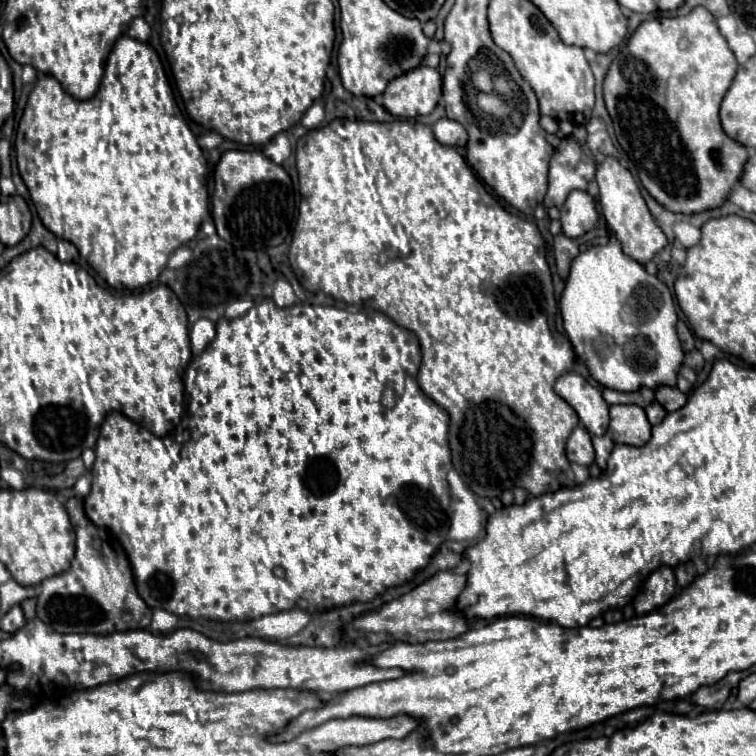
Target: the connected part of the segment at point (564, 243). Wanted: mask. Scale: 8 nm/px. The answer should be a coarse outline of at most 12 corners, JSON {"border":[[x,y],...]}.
{"border":[[554,236],[554,258],[560,278],[568,278],[578,256],[578,240]]}

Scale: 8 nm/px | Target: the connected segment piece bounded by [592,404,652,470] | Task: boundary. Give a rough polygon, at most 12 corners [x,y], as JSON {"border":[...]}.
{"border":[[610,406],[610,428],[592,436],[604,470],[614,446],[644,446],[652,426],[638,406]]}

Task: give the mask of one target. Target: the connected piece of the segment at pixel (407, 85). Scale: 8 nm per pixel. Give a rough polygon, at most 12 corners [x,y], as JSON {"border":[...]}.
{"border":[[420,66],[384,92],[400,118],[430,114],[442,96],[438,70]]}

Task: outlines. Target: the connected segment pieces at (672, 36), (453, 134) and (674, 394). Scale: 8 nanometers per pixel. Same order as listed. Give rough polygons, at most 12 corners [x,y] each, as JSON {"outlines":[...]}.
{"outlines":[[[714,16],[644,20],[604,102],[672,212],[726,202],[746,148],[718,104],[738,62]],[[440,118],[434,136],[440,144],[464,148],[468,134],[462,124]],[[662,386],[656,390],[656,402],[666,412],[676,412],[688,396],[678,388]]]}

